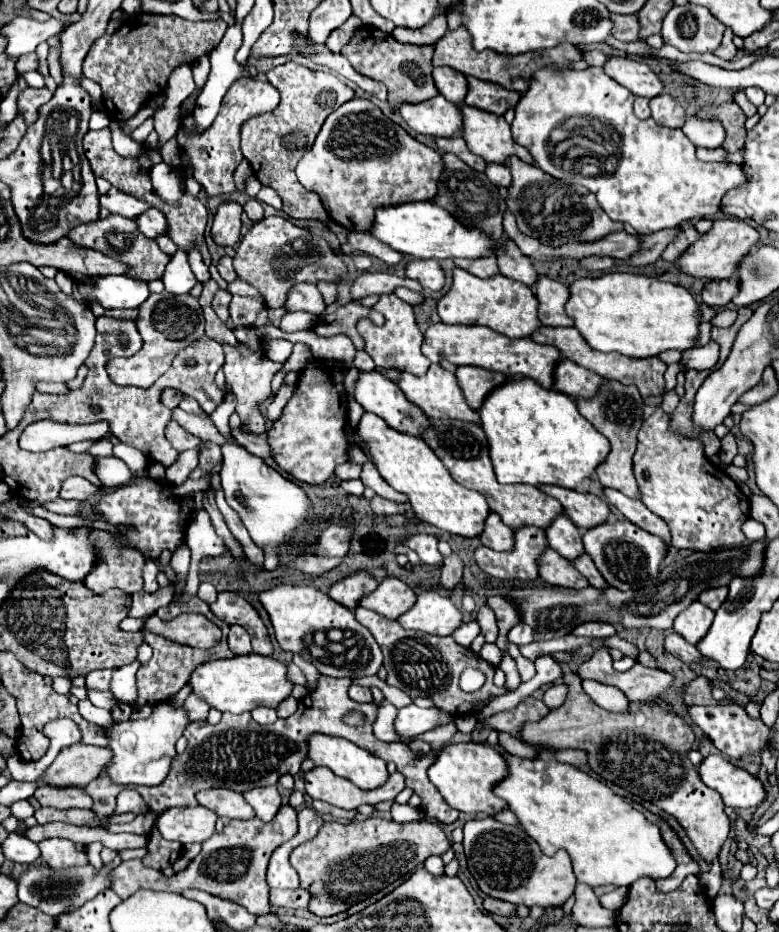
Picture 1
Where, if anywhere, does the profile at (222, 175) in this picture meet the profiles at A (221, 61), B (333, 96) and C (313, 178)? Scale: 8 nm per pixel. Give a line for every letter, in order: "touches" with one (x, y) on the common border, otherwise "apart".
A: touches (216, 114)
B: touches (258, 116)
C: apart

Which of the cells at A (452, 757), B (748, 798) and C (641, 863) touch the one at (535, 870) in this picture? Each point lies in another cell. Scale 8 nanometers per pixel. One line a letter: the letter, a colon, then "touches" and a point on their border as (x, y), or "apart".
A: touches (486, 816)
B: apart
C: touches (553, 853)

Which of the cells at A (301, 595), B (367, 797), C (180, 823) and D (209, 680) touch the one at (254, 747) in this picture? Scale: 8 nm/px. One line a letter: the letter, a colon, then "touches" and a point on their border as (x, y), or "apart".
A: touches (336, 677)
B: touches (403, 776)
C: touches (177, 806)
D: touches (237, 714)

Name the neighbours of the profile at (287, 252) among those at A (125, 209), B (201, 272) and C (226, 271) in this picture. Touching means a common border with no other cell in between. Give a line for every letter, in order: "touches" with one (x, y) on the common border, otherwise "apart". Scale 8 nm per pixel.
A: apart
B: apart
C: touches (234, 268)

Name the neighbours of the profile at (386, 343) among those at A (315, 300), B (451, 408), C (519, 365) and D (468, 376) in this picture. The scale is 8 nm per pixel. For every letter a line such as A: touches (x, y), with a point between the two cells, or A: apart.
A: apart
B: touches (416, 375)
C: touches (421, 350)
D: apart

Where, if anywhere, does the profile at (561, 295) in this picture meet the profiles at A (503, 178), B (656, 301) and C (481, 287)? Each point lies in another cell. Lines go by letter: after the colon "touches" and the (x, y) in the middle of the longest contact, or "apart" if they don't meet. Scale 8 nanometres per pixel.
A: apart
B: touches (565, 309)
C: touches (537, 306)

